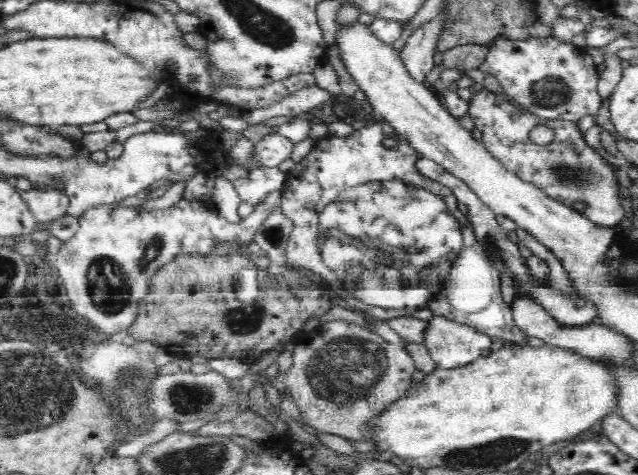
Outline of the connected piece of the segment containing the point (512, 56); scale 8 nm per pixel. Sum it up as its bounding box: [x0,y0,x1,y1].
[477,36,603,120]

